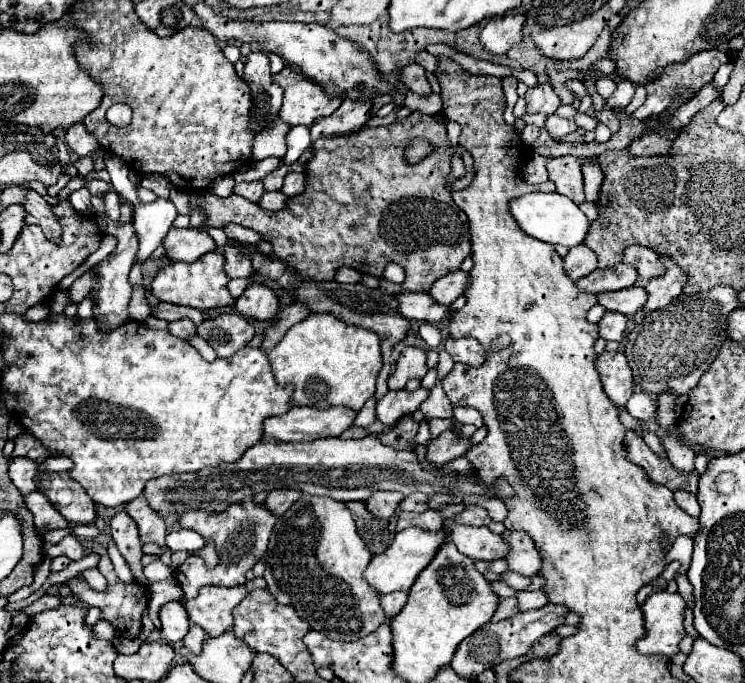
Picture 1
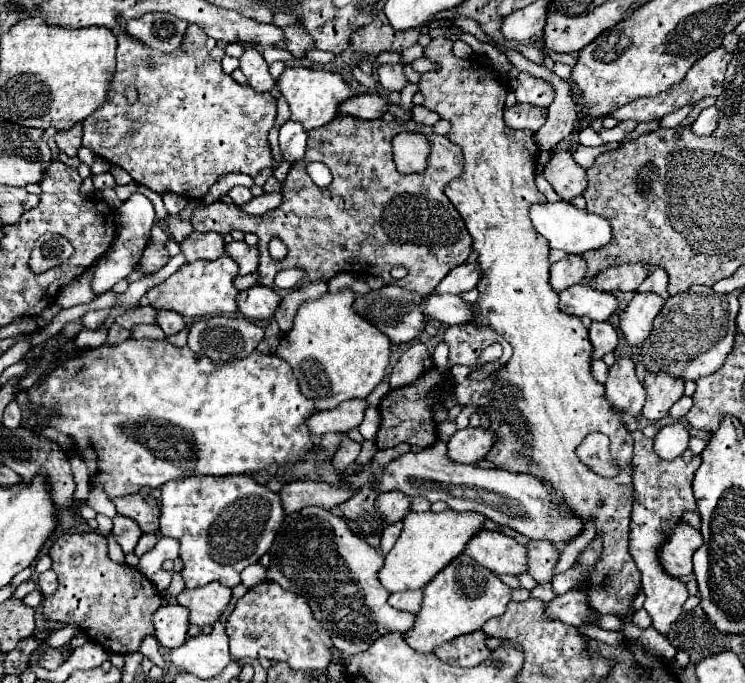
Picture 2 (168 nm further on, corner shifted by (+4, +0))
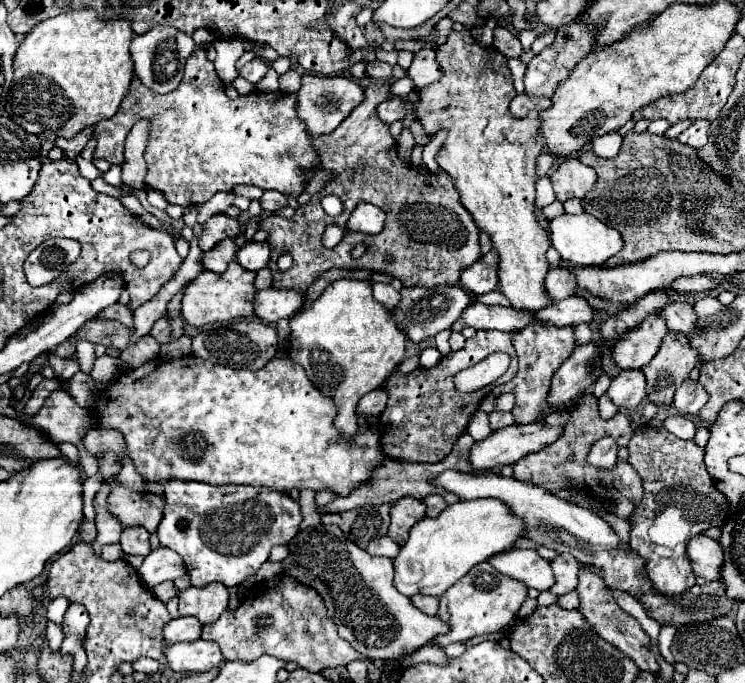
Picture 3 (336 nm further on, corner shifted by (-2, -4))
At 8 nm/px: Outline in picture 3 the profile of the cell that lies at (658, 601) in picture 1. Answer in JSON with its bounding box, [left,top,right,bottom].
[627,426,729,596]

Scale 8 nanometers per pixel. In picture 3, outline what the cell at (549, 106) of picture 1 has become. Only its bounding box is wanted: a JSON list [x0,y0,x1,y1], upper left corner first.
[525,22,597,98]

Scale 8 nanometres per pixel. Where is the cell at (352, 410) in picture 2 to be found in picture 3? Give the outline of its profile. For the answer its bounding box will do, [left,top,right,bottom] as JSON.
[357,388,389,418]

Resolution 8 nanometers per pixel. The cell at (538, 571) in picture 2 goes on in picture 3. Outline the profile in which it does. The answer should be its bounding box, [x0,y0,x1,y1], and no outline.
[551,554,579,596]

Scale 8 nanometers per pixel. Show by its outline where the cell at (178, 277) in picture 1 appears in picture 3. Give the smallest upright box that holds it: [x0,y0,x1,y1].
[181,260,255,326]

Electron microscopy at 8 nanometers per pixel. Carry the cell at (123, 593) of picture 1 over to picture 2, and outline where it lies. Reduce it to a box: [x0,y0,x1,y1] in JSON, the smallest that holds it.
[43,532,163,650]

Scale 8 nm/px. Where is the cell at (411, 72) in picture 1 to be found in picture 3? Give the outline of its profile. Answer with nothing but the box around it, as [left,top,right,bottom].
[365,60,391,82]

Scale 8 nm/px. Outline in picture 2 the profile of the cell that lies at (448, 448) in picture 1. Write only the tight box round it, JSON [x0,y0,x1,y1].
[447,428,493,464]

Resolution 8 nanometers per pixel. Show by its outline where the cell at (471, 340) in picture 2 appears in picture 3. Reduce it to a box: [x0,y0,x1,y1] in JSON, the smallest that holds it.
[379,330,517,462]

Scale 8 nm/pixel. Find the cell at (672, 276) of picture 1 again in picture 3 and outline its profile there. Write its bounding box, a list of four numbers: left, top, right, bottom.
[611,316,669,370]

